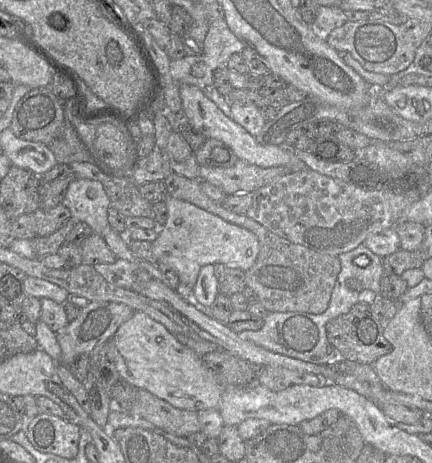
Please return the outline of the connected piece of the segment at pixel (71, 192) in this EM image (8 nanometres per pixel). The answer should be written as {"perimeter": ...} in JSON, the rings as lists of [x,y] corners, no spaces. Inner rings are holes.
{"perimeter":[[[74,178],[62,202],[71,213],[73,222],[85,222],[93,233],[108,232],[108,210],[112,202],[102,183],[86,178]]]}

